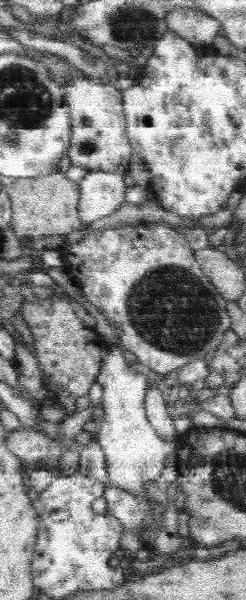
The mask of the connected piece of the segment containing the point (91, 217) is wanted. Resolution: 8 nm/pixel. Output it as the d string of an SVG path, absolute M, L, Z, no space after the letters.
M88 170L80 180L78 204L78 215L84 224L95 222L119 209L128 187L126 176L127 171L123 170Z

